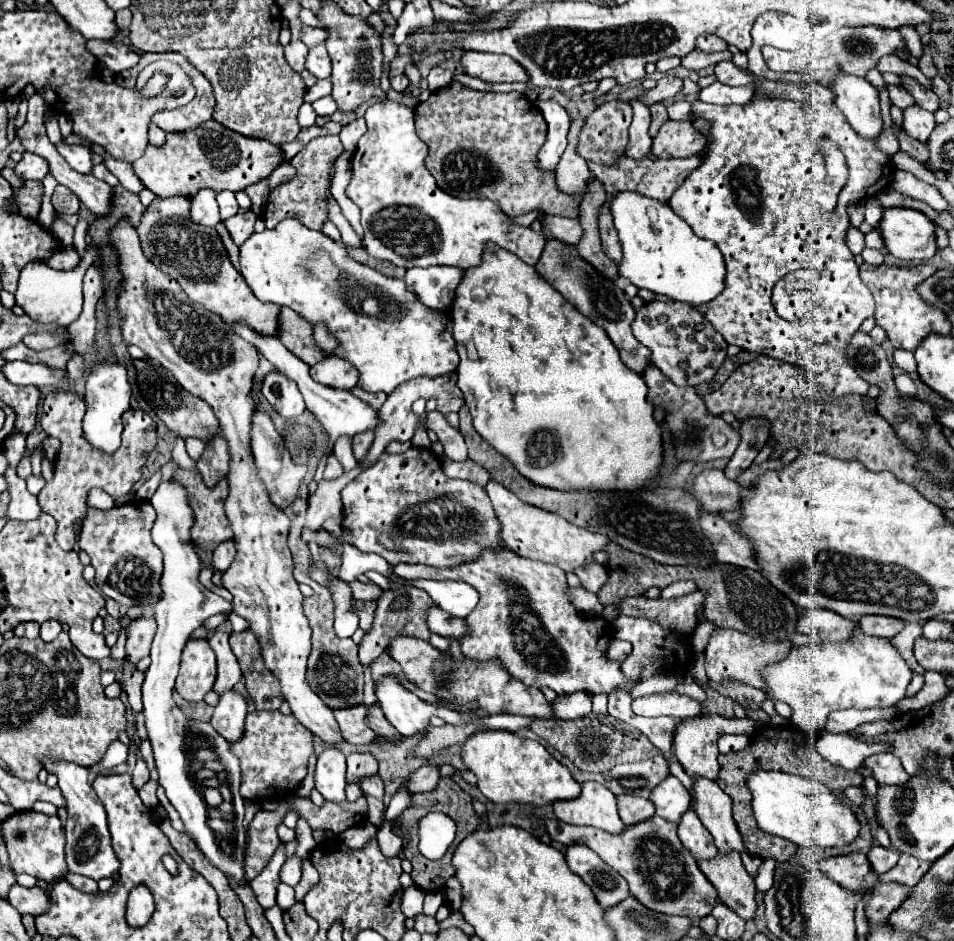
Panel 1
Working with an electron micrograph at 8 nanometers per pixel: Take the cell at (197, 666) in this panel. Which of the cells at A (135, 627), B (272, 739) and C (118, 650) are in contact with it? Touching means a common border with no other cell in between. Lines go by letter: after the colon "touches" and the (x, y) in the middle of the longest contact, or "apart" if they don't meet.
A: apart
B: apart
C: apart

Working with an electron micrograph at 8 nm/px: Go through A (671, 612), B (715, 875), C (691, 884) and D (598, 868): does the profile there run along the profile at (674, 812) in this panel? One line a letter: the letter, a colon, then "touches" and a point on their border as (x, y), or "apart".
A: apart
B: apart
C: touches (666, 818)
D: apart

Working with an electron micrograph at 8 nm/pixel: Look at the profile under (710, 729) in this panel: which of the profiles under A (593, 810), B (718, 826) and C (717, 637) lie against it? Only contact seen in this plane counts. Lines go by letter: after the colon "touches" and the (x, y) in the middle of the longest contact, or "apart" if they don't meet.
A: apart
B: touches (706, 778)
C: apart

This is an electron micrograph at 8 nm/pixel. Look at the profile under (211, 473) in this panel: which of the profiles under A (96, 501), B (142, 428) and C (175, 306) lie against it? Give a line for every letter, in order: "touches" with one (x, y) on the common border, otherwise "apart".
A: apart
B: apart
C: touches (229, 452)

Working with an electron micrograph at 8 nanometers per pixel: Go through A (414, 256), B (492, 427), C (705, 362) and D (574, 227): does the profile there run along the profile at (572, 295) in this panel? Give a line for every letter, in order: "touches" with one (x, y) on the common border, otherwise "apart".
A: touches (542, 252)
B: touches (589, 320)
C: touches (638, 340)
D: touches (561, 241)

